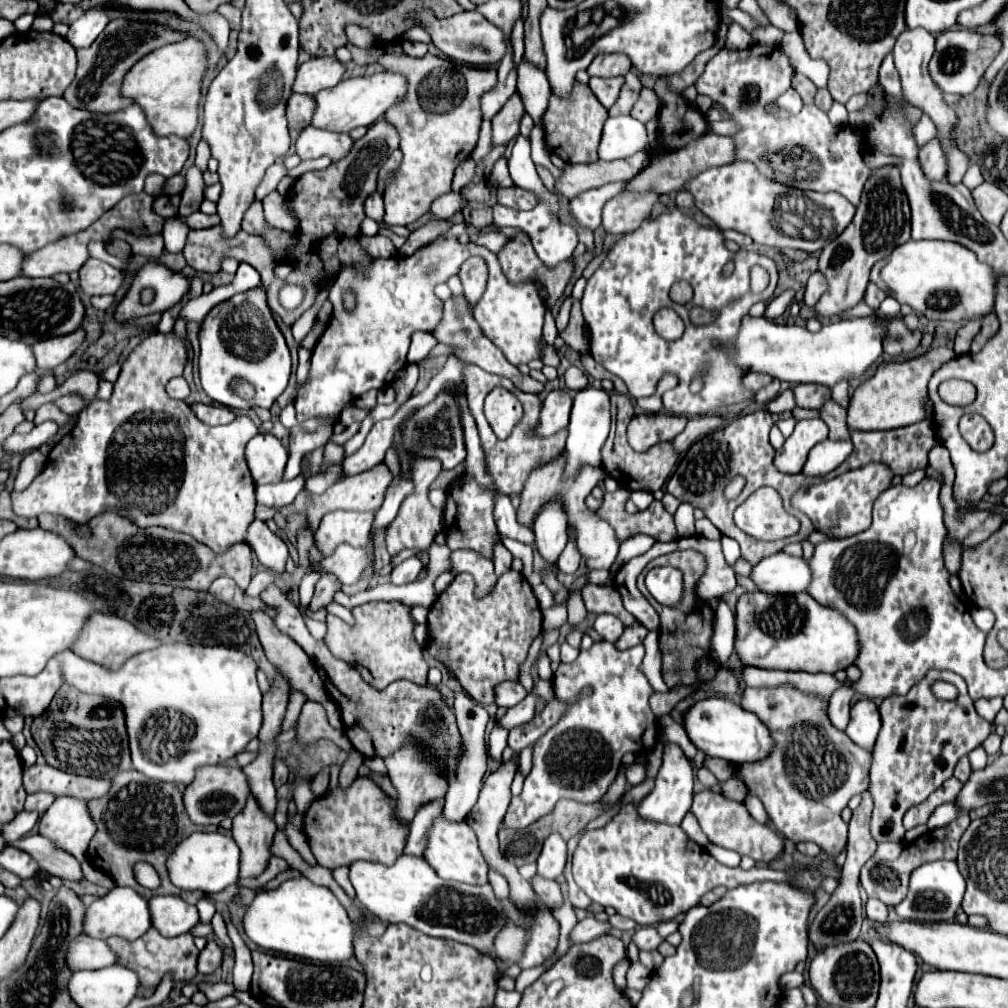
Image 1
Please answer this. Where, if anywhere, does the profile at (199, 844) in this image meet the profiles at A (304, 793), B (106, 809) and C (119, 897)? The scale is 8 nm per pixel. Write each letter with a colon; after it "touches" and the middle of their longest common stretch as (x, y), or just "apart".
A: apart
B: touches (168, 874)
C: apart

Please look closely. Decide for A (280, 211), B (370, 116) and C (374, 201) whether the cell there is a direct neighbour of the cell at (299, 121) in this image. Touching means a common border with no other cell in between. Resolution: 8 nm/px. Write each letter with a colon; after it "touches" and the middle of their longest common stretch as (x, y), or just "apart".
A: apart
B: touches (312, 110)
C: apart

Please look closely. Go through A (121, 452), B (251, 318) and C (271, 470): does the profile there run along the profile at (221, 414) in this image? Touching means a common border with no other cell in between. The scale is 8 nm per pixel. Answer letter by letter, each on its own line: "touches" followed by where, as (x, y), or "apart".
A: touches (206, 422)
B: touches (228, 408)
C: apart

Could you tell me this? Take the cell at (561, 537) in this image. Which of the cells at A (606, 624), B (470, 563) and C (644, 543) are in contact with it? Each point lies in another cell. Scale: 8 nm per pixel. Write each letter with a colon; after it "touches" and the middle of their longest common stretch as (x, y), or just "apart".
A: apart
B: apart
C: apart

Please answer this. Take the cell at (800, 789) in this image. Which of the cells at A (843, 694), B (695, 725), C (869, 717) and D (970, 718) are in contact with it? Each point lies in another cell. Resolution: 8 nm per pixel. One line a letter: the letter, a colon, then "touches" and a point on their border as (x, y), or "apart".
A: touches (830, 720)
B: touches (765, 726)
C: touches (855, 742)
D: touches (869, 770)

